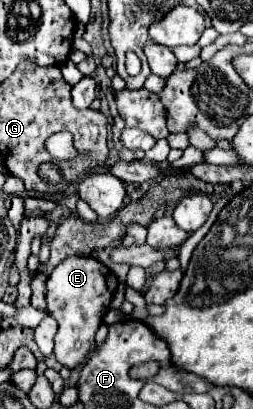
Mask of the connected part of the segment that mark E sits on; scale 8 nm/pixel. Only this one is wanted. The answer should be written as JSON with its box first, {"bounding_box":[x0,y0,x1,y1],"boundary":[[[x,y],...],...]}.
{"bounding_box":[46,257,116,369],"boundary":[[[66,257],[60,265],[54,267],[46,281],[46,301],[48,313],[58,321],[54,357],[62,367],[76,369],[86,363],[94,349],[94,335],[102,323],[116,287],[116,275],[112,275],[106,265],[92,257]]]}

